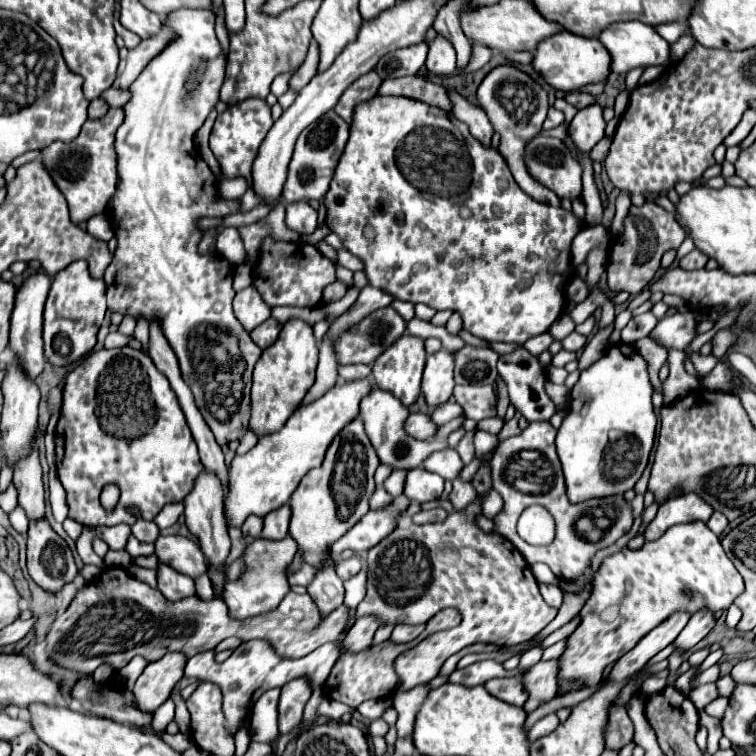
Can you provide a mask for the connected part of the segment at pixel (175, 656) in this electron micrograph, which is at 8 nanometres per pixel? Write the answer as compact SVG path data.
M170 652L164 658L150 662L134 684L134 702L142 712L154 714L168 698L176 682L184 674L184 654Z

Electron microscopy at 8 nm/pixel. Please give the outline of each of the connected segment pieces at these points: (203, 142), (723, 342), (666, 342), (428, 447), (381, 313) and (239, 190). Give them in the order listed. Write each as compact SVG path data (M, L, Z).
M215 107L212 109L207 119L201 128L196 132L194 137L194 143L196 148L198 148L198 152L202 154L202 158L206 160L206 163L215 174L220 175L221 169L218 161L216 160L214 154L212 153L209 146L209 137L213 128L213 124L217 118L217 111Z
M720 330L720 332L716 332L716 336L712 338L712 354L716 358L721 359L726 354L728 346L732 346L734 340L736 340L736 336L734 336L732 330Z
M676 312L672 316L664 316L656 328L648 334L648 338L662 346L662 348L678 348L684 350L696 336L694 332L696 326L696 318L692 316L692 312Z
M372 388L372 392L368 392L368 396L364 396L364 400L360 402L360 416L364 420L364 428L366 434L372 442L372 446L376 448L376 454L380 458L380 462L390 464L394 468L418 468L424 458L434 452L434 450L442 450L448 444L442 440L414 440L410 436L406 436L406 432L402 432L402 424L408 418L408 408L404 408L400 404L400 400L396 400L394 396L390 396L390 392L380 392L380 388Z
M380 308L336 340L338 360L340 364L374 364L404 330L406 322L396 310Z
M234 176L234 178L224 180L220 190L222 190L224 198L238 198L238 196L242 196L248 190L248 182L240 180L240 176Z

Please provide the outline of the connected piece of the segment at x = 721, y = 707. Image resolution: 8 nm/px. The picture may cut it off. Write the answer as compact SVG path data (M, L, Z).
M716 698L716 700L712 700L712 702L706 706L706 714L721 718L724 710L726 710L726 704L728 704L728 698Z

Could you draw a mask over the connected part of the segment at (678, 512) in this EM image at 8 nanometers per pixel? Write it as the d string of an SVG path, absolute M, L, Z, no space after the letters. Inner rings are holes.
M684 494L682 498L668 500L658 508L656 518L646 528L646 540L658 540L674 524L708 522L712 508L696 494Z

